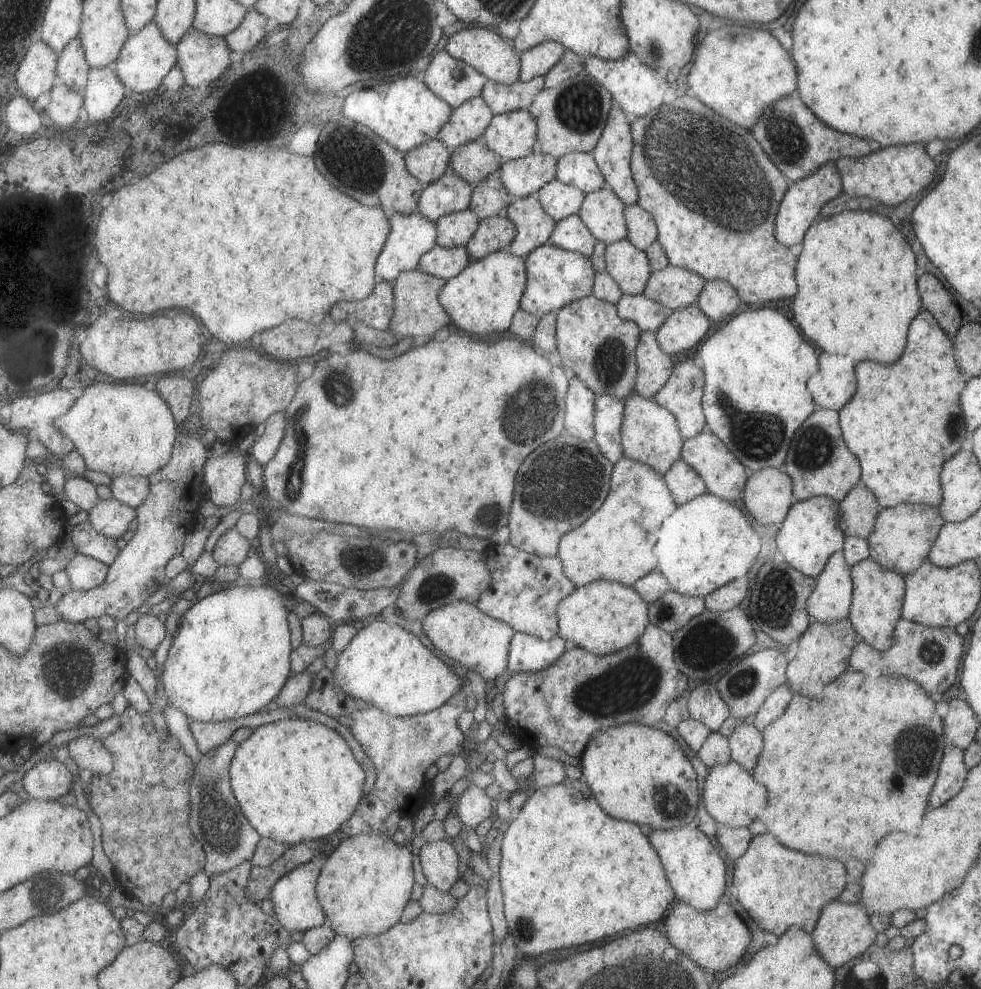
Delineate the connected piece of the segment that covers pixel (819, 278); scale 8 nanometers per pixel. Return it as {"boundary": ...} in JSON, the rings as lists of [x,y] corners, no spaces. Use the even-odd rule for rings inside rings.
{"boundary":[[[860,209],[818,217],[805,231],[801,246],[794,266],[797,292],[793,295],[791,314],[803,336],[827,354],[883,364],[895,362],[904,350],[911,319],[923,308],[915,286],[915,256],[891,220]],[[849,348],[857,348],[857,354],[849,354]]]}

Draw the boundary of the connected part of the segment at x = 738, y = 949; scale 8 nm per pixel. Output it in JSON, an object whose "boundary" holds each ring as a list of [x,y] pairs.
{"boundary":[[[675,900],[671,908],[665,912],[665,936],[679,952],[689,957],[705,972],[725,970],[740,960],[751,940],[750,930],[740,916],[725,900],[720,900],[710,911],[698,911],[685,901]]]}

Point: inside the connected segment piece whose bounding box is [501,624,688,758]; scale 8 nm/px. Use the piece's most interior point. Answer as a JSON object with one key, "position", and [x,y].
{"position":[563,705]}

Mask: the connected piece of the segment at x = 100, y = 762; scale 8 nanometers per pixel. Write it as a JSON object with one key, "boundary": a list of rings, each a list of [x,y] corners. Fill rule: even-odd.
{"boundary":[[[81,735],[68,743],[68,749],[79,768],[97,774],[113,772],[113,755],[103,741]]]}

